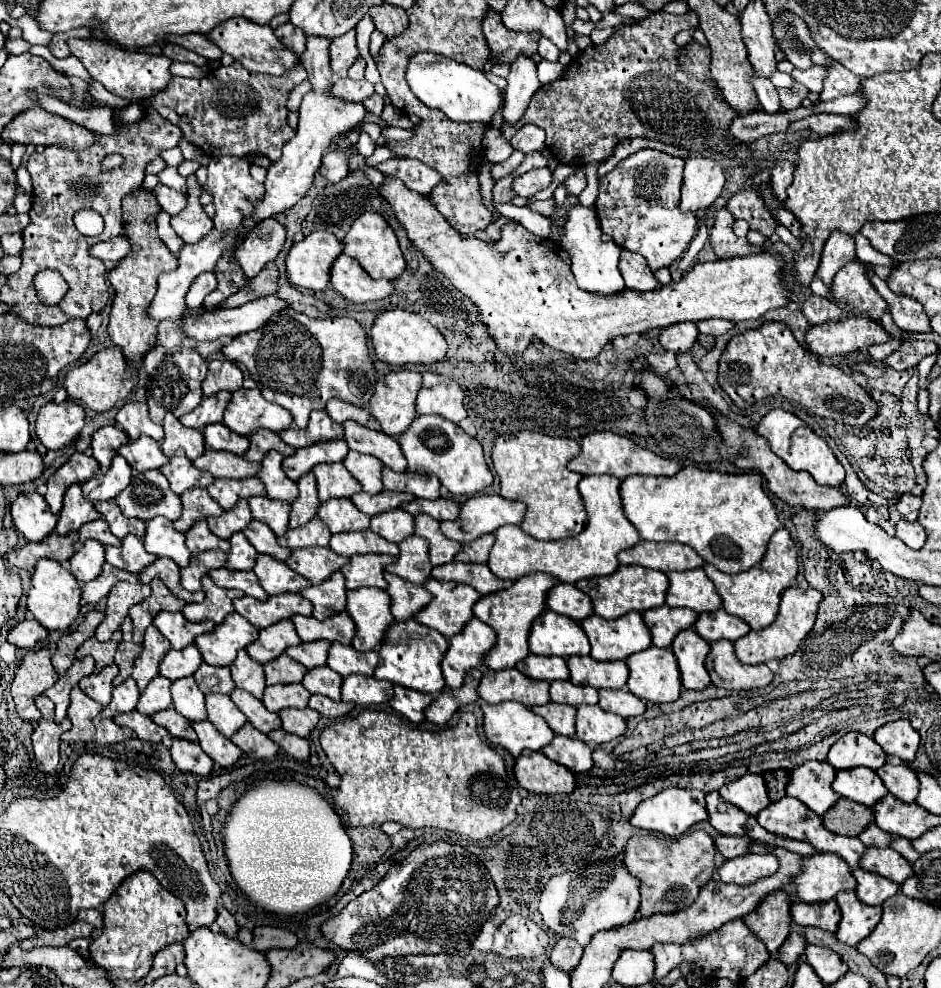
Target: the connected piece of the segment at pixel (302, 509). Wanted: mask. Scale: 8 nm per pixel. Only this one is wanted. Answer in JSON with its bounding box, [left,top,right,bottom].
[290,473,320,527]

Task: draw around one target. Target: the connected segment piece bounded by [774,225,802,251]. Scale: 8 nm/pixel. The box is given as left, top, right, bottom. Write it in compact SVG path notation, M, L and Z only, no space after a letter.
M777 225L774 232L779 236L779 238L783 242L788 244L789 246L795 245L795 248L791 248L793 251L801 248L802 245L801 245L800 241L798 239L796 239L796 237L794 237L794 235L792 235L792 233L790 233L790 231L788 229L786 229L786 227Z

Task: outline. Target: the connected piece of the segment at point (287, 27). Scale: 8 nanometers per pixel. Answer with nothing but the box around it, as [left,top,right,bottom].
[274,23,306,55]

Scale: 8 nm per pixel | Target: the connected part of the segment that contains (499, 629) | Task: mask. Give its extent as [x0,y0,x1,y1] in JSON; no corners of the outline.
[474,573,556,671]

